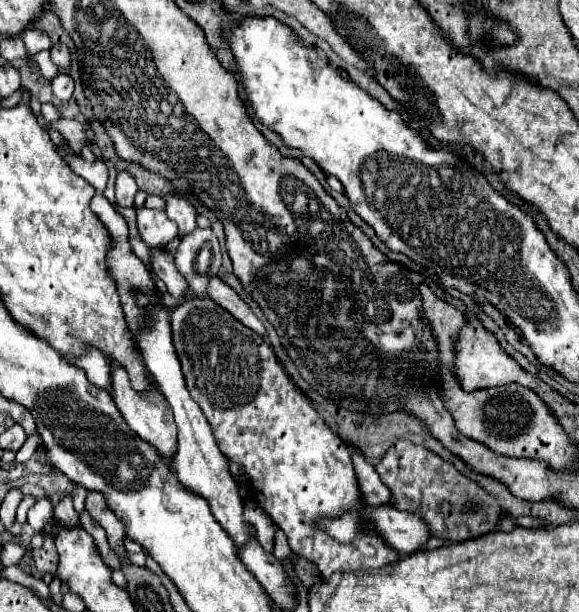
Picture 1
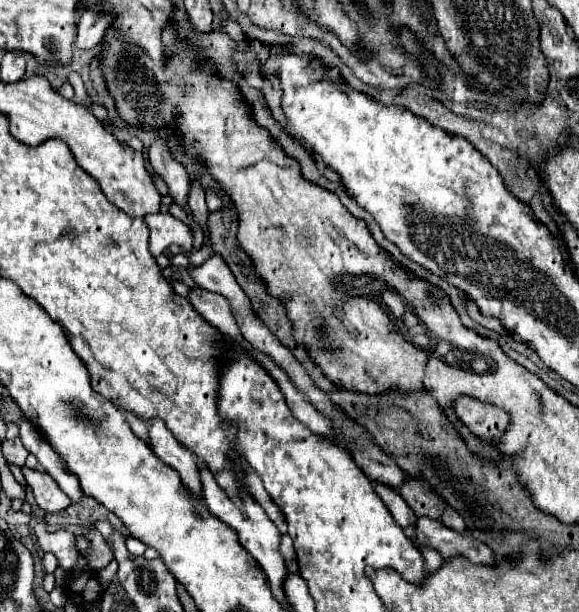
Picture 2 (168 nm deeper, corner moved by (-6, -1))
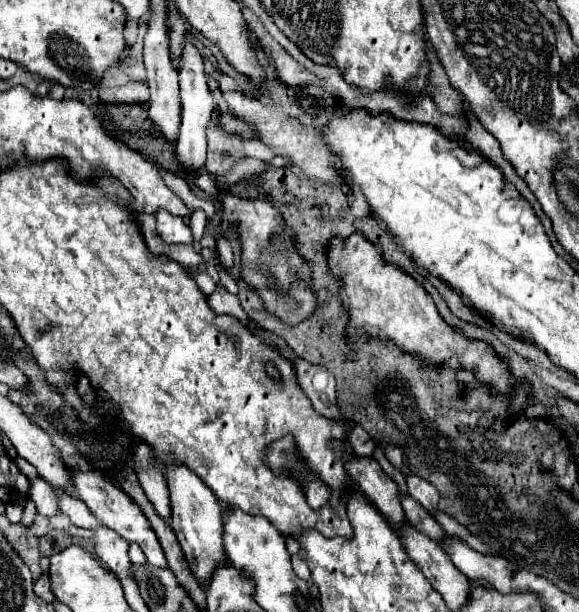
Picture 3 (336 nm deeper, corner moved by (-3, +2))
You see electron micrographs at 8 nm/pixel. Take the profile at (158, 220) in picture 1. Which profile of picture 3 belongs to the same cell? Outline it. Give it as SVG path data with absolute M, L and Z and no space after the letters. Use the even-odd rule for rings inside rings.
M165 210L155 212L157 218L157 232L167 244L193 244L193 236L189 226L185 224L185 218L173 216Z

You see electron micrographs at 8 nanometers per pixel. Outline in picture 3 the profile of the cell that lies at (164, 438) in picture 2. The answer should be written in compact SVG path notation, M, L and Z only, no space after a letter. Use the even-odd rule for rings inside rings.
M171 460L165 466L165 480L169 486L169 498L171 498L171 528L175 530L179 544L199 584L207 586L211 576L211 566L215 566L215 562L229 562L227 556L223 554L223 544L221 544L223 516L221 516L219 502L215 494L205 486L205 482L193 470L189 470L183 462Z

